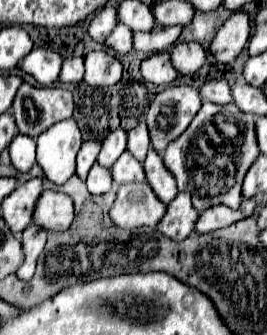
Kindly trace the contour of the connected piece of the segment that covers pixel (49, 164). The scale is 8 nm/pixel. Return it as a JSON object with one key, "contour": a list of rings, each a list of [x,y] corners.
{"contour":[[[65,119],[65,123],[57,123],[37,137],[37,165],[51,183],[63,185],[75,173],[75,157],[81,143],[81,131],[73,119]]]}

